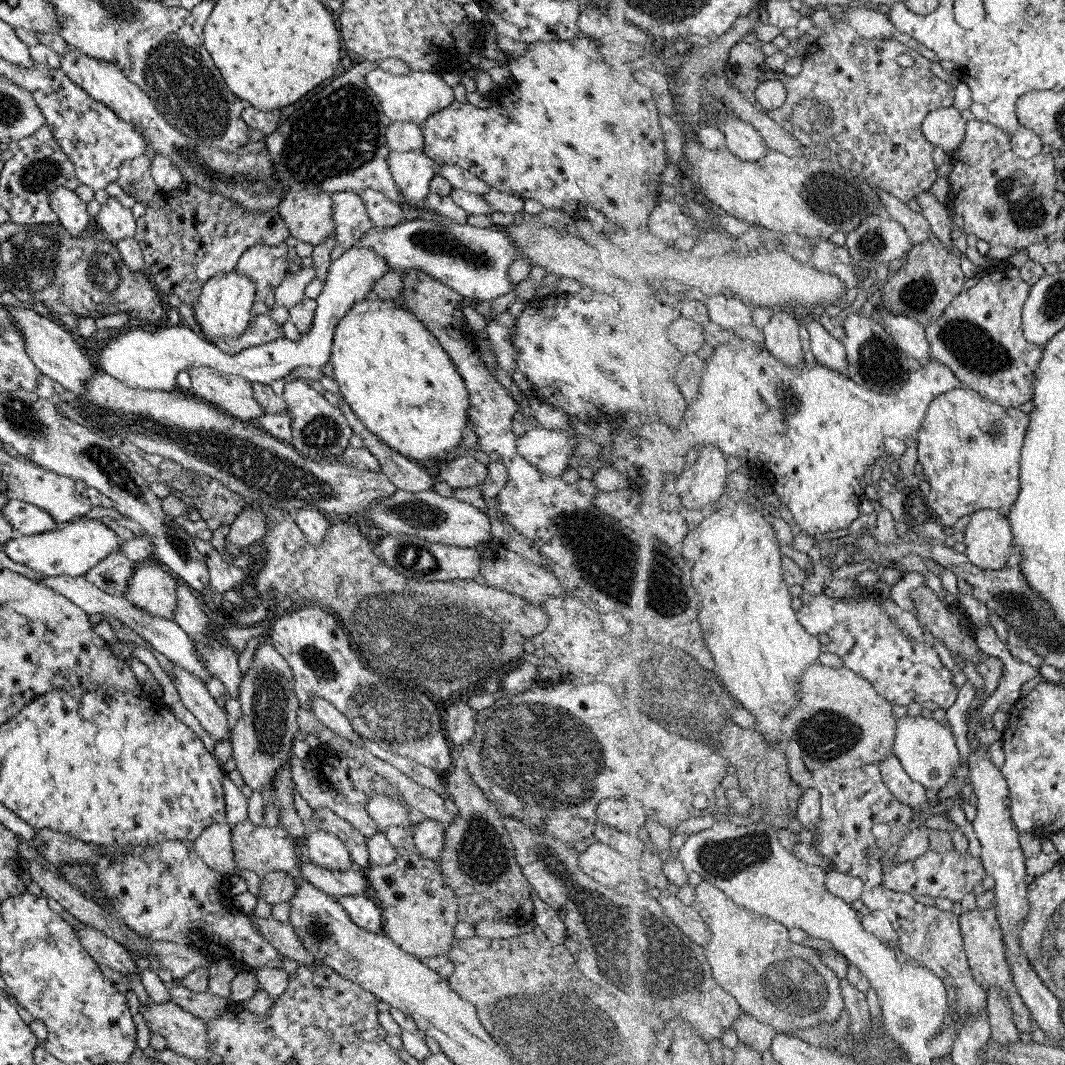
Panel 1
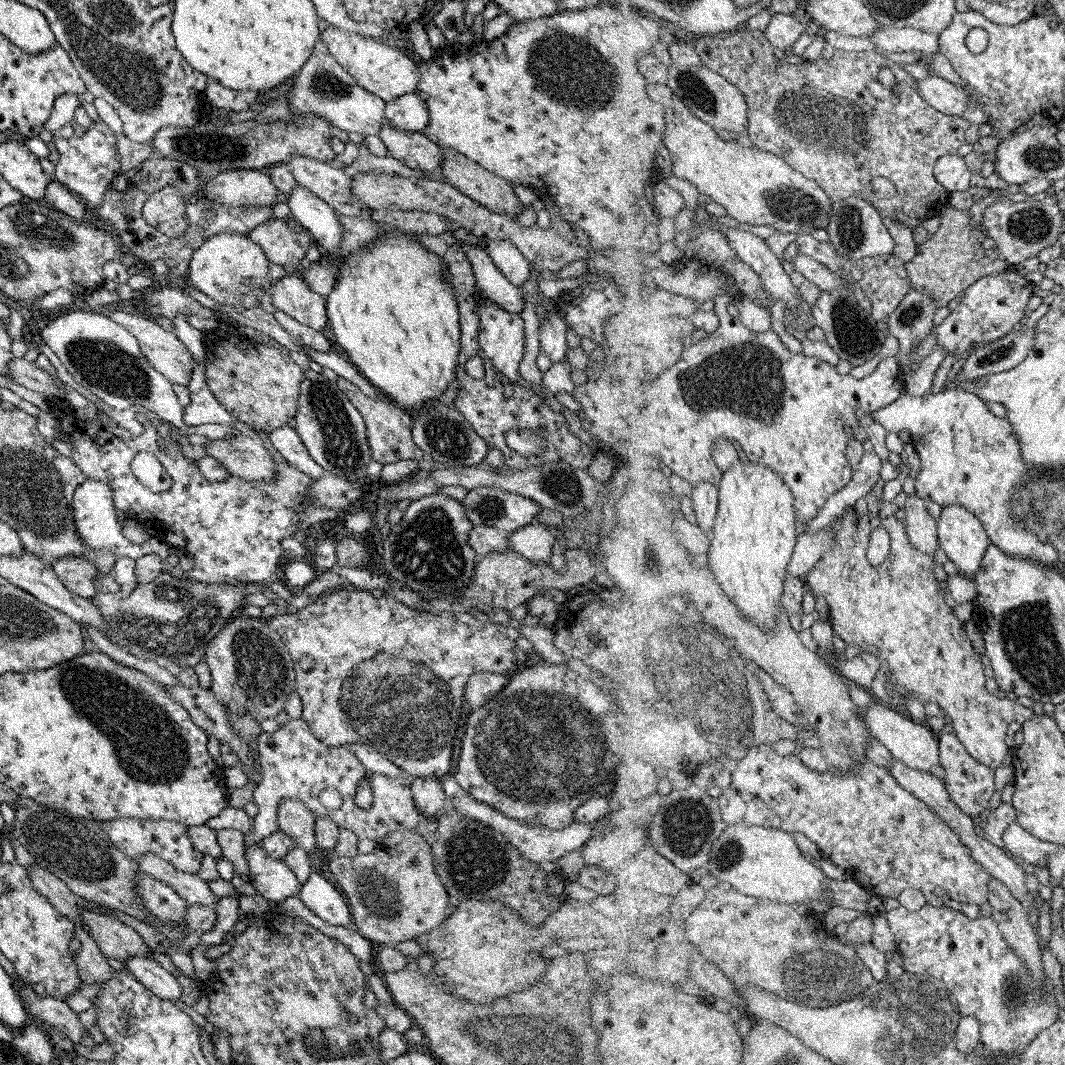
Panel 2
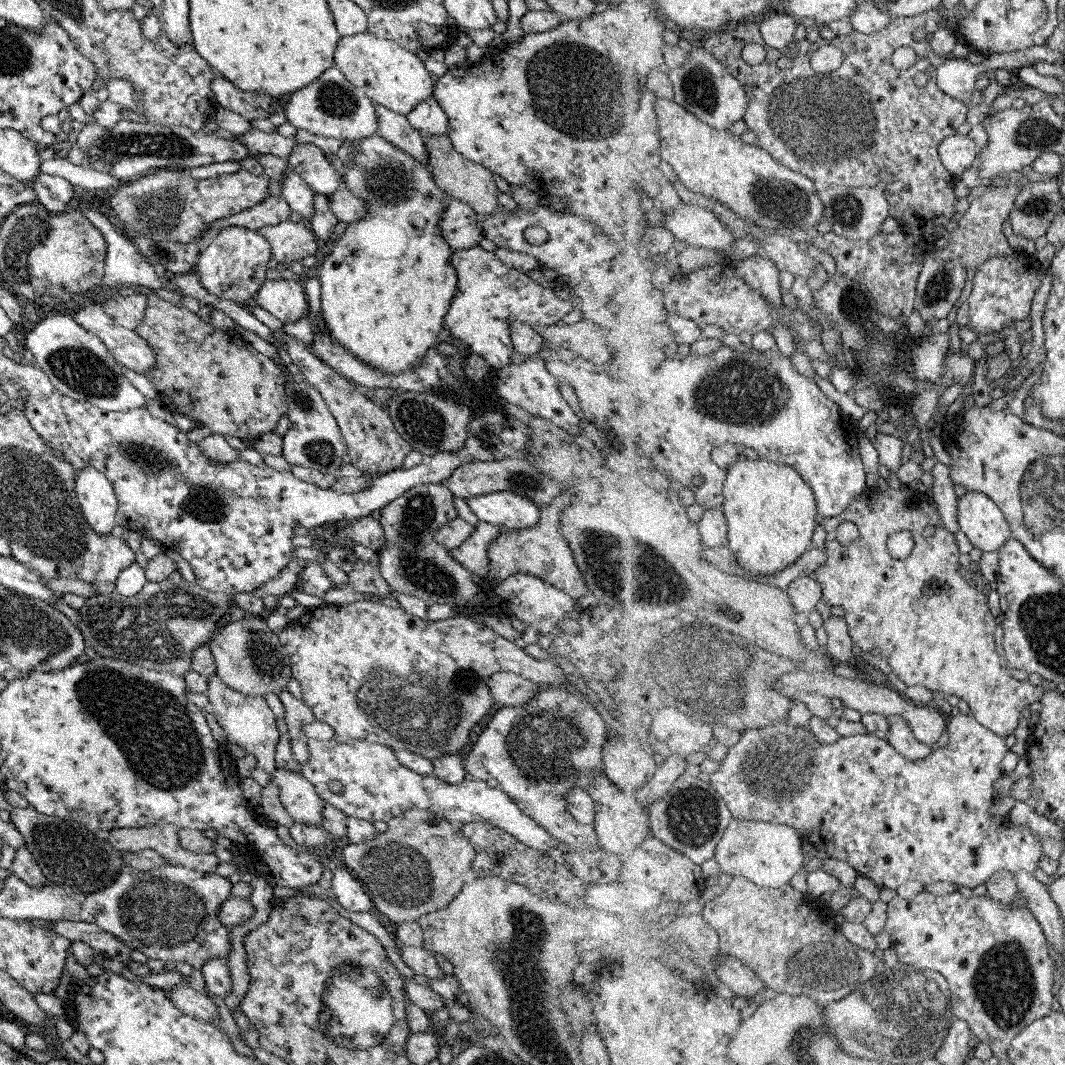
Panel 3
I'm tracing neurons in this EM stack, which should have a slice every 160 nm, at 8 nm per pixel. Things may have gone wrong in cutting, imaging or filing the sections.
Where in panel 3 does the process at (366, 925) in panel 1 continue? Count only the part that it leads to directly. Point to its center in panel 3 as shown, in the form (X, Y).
(350, 894)

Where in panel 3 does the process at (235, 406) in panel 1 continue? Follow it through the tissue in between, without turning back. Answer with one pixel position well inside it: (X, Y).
(131, 351)

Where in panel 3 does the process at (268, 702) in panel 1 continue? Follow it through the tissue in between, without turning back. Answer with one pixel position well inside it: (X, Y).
(248, 658)

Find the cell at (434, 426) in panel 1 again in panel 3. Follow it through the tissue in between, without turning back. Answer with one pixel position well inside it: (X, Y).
(389, 279)

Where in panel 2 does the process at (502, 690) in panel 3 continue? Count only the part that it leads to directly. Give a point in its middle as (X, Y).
(481, 688)

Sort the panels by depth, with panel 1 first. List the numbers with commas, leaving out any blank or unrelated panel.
1, 2, 3

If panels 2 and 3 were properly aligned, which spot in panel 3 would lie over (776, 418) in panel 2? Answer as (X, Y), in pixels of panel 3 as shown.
(783, 431)

